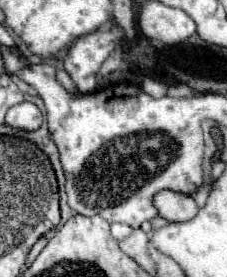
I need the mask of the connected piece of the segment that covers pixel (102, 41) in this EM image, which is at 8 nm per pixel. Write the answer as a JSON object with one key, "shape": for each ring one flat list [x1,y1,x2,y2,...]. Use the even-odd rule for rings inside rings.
{"shape":[[113,28,111,32,93,32,81,36,63,56,63,70,71,76,75,88,79,92,93,92,97,88,97,72,105,58,111,54,115,44,125,38,121,28]]}

